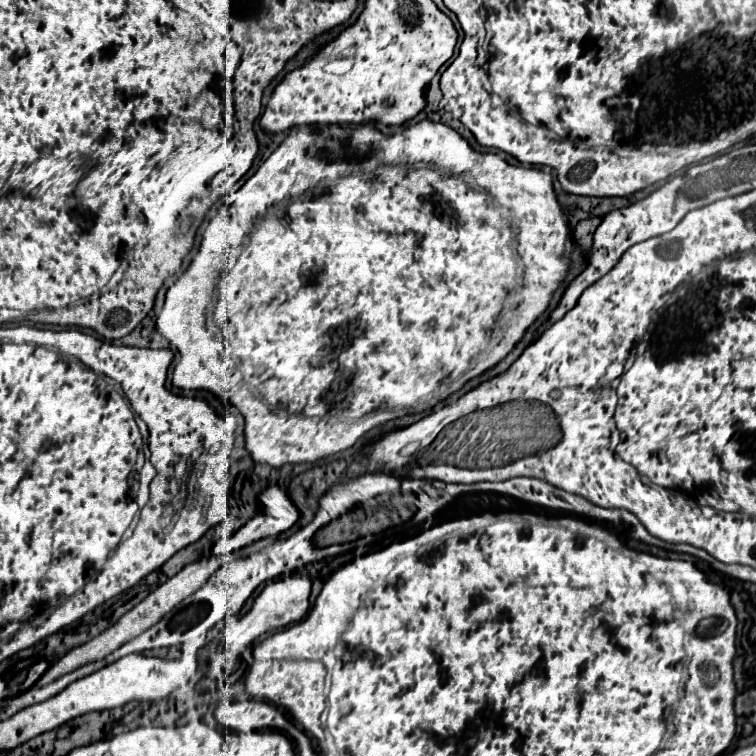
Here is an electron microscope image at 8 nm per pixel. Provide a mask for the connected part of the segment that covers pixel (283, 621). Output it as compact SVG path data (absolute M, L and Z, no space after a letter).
M294 574L290 578L282 578L282 580L276 580L276 582L270 582L262 592L260 596L254 600L254 606L252 610L242 616L240 620L234 620L232 624L226 626L224 630L224 638L222 638L222 654L224 654L224 668L226 672L230 672L234 668L234 664L238 662L242 650L252 644L260 634L272 630L272 628L282 628L282 626L288 626L288 624L294 624L298 620L304 618L304 614L308 612L308 598L310 598L310 580L304 576L304 574Z

